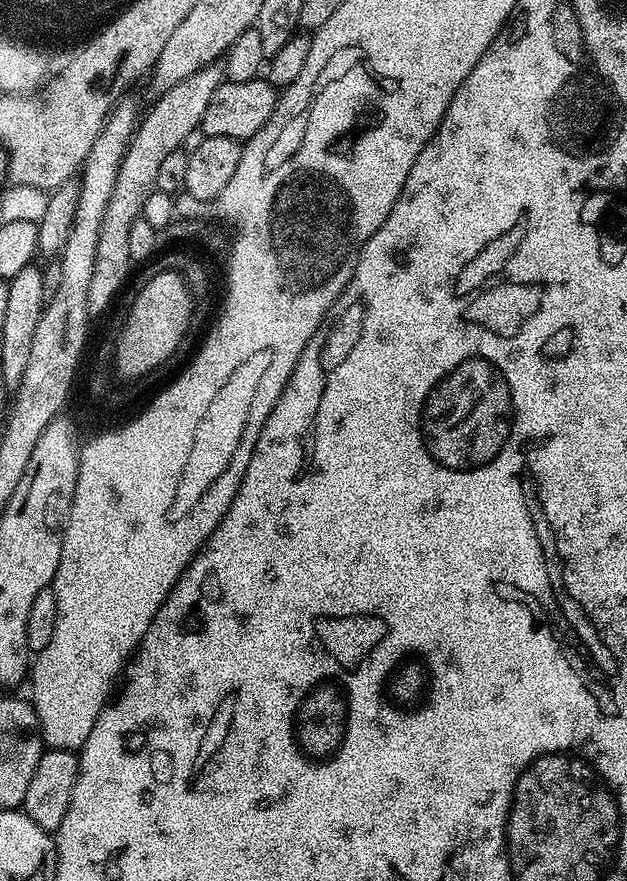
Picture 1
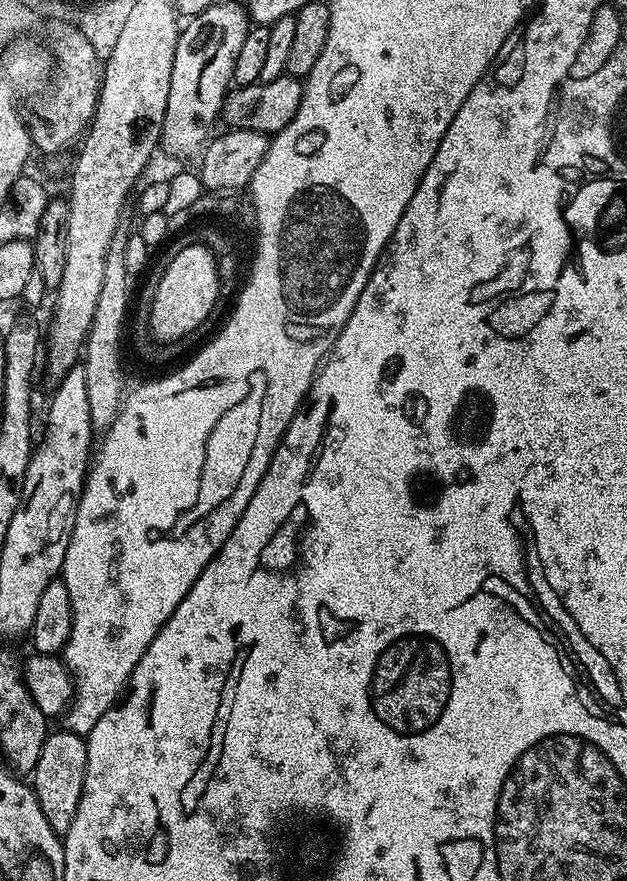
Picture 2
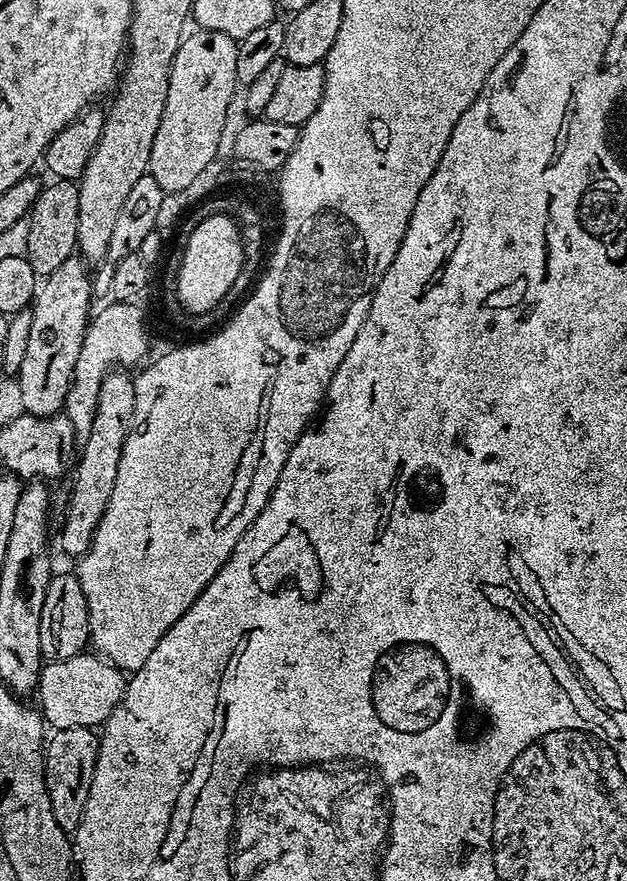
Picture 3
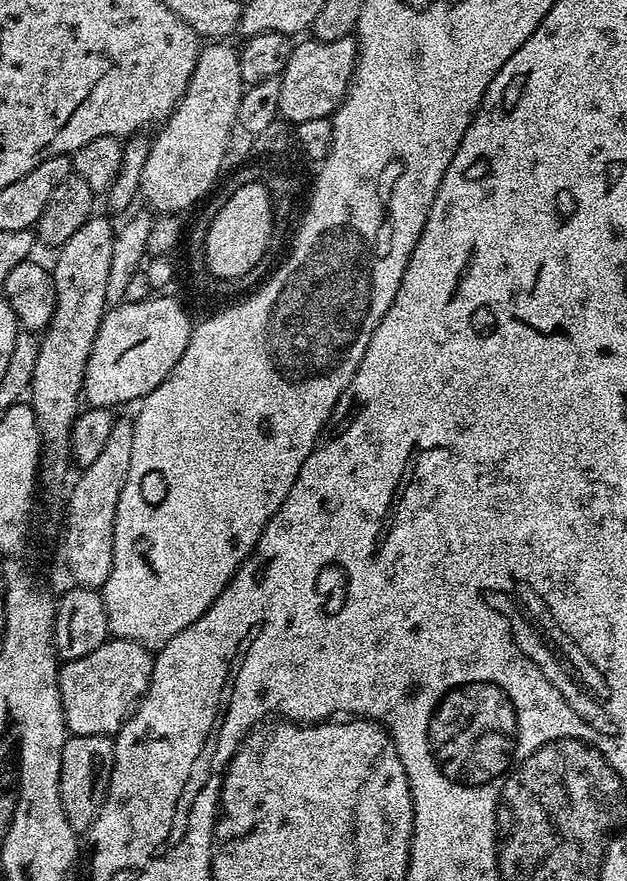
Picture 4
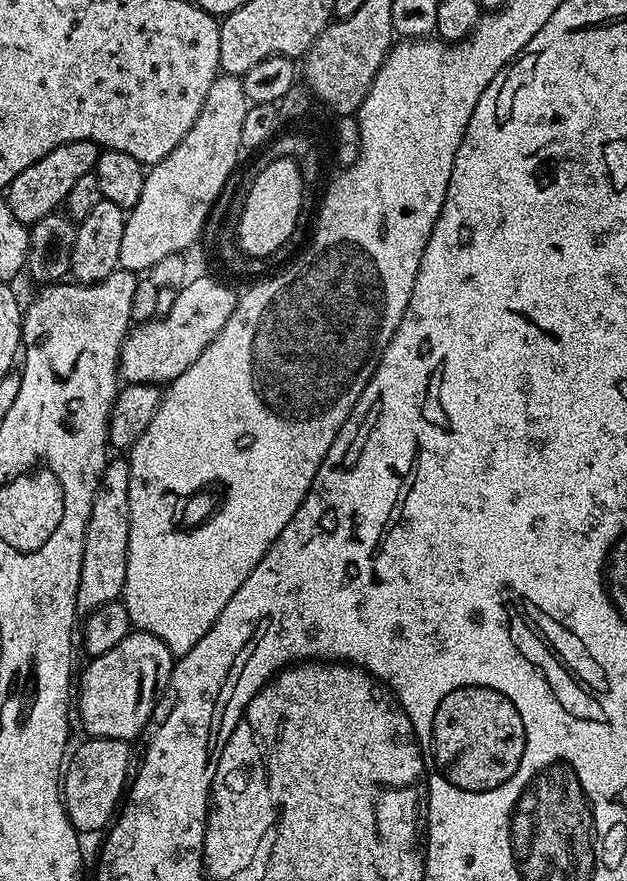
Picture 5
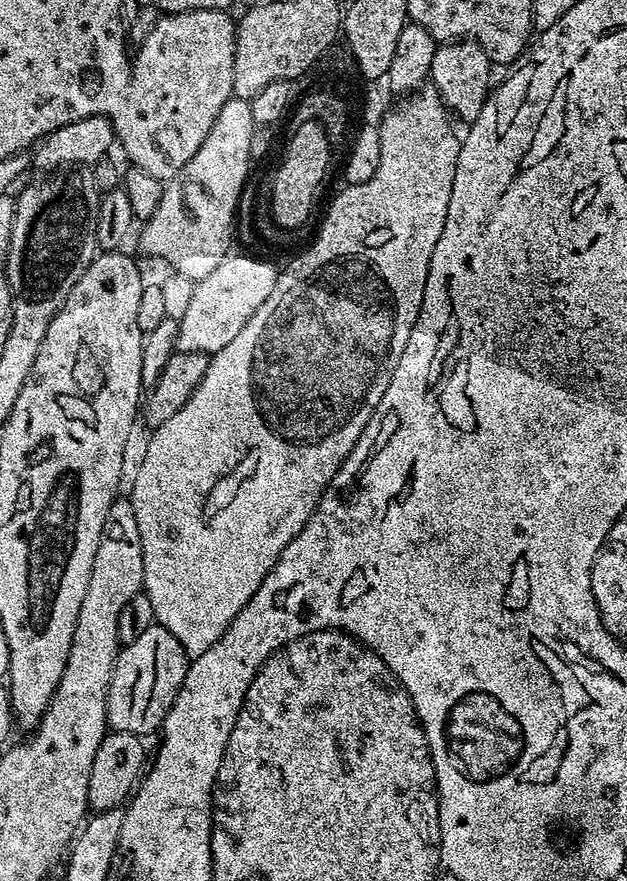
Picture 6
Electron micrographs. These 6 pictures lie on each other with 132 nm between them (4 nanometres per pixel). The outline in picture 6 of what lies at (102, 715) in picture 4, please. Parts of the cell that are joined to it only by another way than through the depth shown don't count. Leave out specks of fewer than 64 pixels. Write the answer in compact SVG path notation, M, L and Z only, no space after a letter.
M153 622L145 632L134 638L134 642L123 645L116 653L116 665L108 687L108 727L114 732L129 732L141 738L148 738L152 731L159 729L164 723L170 706L174 706L174 698L186 678L190 658L182 650L178 638L170 634L162 625Z

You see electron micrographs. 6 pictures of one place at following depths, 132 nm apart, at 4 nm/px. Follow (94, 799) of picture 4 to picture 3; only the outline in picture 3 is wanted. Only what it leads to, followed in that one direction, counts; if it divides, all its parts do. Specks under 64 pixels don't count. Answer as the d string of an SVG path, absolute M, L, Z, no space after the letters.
M91 728L55 730L47 737L44 746L44 777L46 794L50 794L50 810L54 810L54 822L66 833L75 833L86 810L86 798L90 794L90 782L94 782L94 766L98 762L100 737Z

